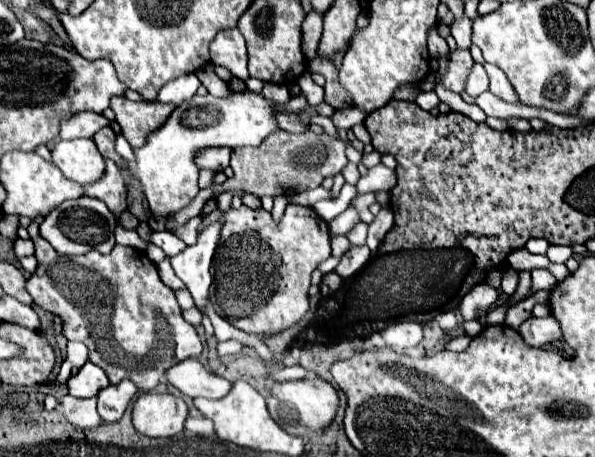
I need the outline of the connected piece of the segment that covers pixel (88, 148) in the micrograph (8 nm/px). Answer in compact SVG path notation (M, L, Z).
M93 139L59 141L53 149L53 163L75 183L97 183L105 173L105 159L95 149Z

